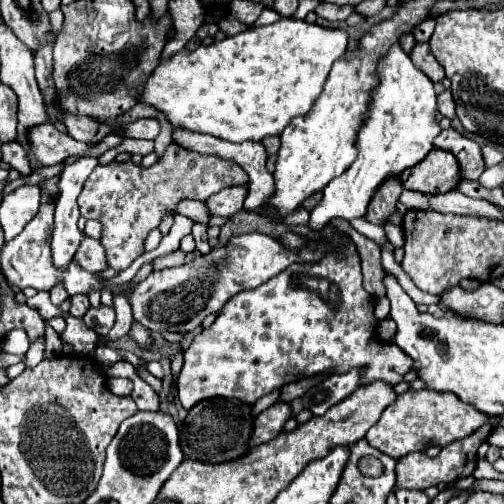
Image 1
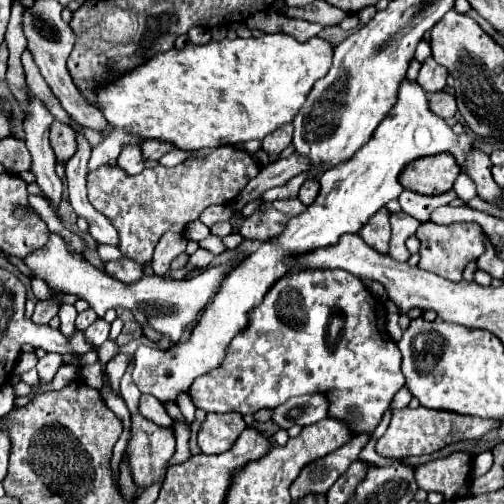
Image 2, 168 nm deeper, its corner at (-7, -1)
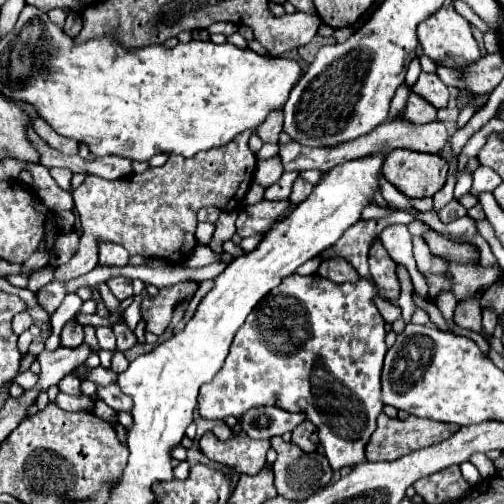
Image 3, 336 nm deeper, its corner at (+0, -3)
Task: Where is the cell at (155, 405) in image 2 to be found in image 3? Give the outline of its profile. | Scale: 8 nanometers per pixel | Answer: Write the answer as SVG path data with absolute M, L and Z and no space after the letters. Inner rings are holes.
M118 385L100 387L96 391L98 397L102 397L114 411L132 411L132 399L120 391Z

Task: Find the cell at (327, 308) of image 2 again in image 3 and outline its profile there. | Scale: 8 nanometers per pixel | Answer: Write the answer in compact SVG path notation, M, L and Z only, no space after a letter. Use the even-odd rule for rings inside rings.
M294 273L292 277L284 277L284 281L272 289L268 293L268 297L264 297L264 301L260 301L260 305L256 305L256 309L248 315L248 321L242 325L242 329L236 333L234 341L232 341L232 347L230 347L230 353L226 357L226 363L224 367L216 373L216 377L212 379L212 383L208 385L202 385L200 387L200 397L198 397L198 411L204 419L226 419L230 415L234 417L242 417L248 409L252 407L262 407L262 405L276 405L276 407L282 407L282 409L288 409L292 413L296 411L304 411L308 415L308 421L312 421L318 431L320 431L320 443L326 451L326 457L332 465L332 469L340 469L344 465L358 465L358 463L364 463L366 457L364 457L364 447L370 439L370 435L376 431L376 417L382 413L382 407L384 403L380 403L380 371L382 371L382 365L384 365L384 355L386 355L386 343L384 343L384 335L386 335L386 321L382 319L380 311L376 309L372 297L374 297L374 287L362 279L358 283L334 283L330 279L322 279L318 275L298 275Z

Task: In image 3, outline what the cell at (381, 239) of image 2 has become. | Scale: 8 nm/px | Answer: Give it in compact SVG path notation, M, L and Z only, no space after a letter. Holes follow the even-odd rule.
M374 239L372 245L370 245L368 263L370 263L370 275L372 275L372 279L378 283L378 287L384 289L384 293L380 293L380 295L386 297L386 299L390 299L394 303L398 299L398 293L400 293L398 277L394 273L396 263L388 255L388 251L380 243L380 239Z

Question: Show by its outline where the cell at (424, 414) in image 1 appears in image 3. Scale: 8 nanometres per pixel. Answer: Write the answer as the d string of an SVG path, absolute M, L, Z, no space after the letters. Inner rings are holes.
M380 413L378 417L378 429L372 433L368 445L366 445L366 459L368 461L394 461L398 457L408 455L410 451L418 451L422 447L430 447L434 443L440 443L442 439L456 433L456 425L444 425L432 419L420 419L420 417L408 417L408 419L390 419L388 415Z

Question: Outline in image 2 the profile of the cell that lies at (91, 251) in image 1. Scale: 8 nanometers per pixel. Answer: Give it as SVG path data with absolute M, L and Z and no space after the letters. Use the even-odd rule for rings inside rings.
M131 259L105 263L107 275L111 275L113 279L117 279L117 281L121 281L125 285L131 285L131 283L137 283L139 279L143 279L143 267L145 265L141 265L137 261L131 261Z

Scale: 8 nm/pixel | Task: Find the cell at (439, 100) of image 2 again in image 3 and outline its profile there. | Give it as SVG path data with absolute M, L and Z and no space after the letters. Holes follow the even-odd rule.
M410 93L406 109L404 109L404 115L408 117L408 121L422 125L422 123L428 123L428 121L436 121L438 119L436 113L438 113L436 107L428 105L428 101L424 101L420 95Z

